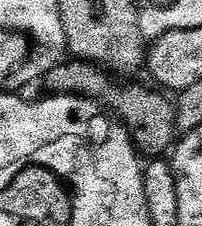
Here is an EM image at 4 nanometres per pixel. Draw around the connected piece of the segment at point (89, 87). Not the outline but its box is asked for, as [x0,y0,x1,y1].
[44,59,178,157]

